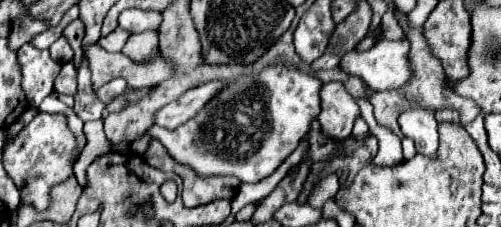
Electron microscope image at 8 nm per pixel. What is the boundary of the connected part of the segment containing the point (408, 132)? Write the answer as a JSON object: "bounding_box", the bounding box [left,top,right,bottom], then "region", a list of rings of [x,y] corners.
{"bounding_box":[399,106,439,156],"region":[[[415,106],[399,116],[401,132],[409,138],[413,138],[415,148],[423,156],[433,156],[439,146],[439,134],[437,134],[437,120],[433,118],[431,108]]]}

